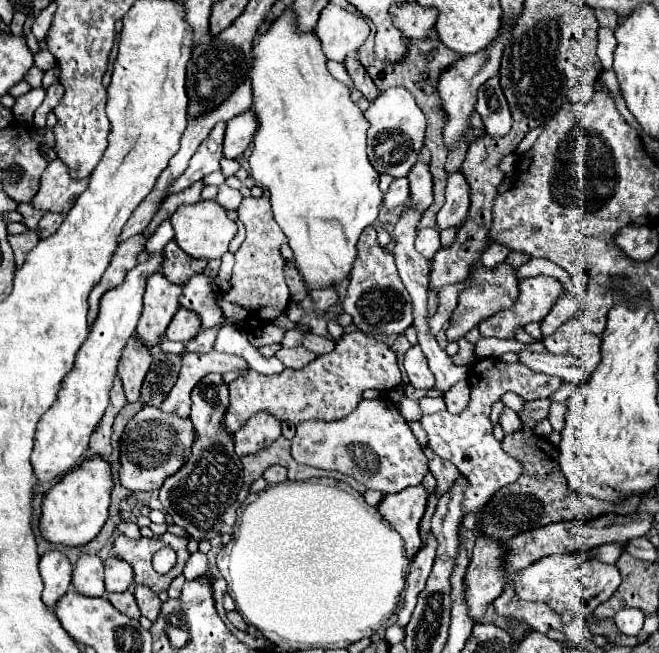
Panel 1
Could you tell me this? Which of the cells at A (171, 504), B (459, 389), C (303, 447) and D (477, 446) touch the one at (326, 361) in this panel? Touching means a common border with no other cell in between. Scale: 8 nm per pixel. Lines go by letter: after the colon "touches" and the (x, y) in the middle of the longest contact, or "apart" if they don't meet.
A: touches (226, 412)
B: apart
C: touches (333, 419)
D: apart

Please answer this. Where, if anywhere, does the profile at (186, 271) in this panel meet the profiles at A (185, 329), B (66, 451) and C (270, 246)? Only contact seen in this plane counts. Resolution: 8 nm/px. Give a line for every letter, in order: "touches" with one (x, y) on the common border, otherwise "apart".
A: apart
B: touches (162, 262)
C: apart

